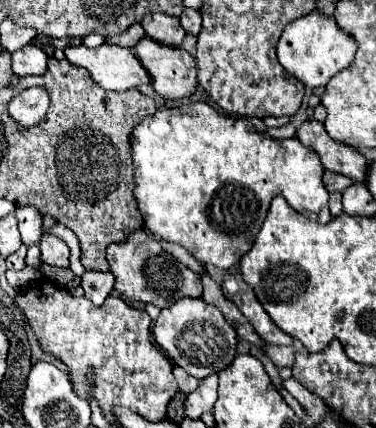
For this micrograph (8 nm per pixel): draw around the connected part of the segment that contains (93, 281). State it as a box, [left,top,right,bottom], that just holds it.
[81,271,115,305]

